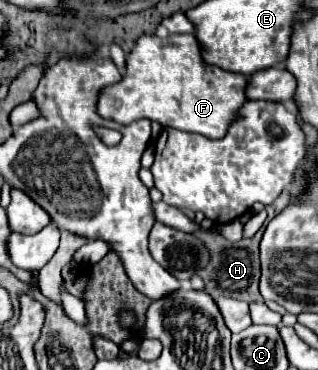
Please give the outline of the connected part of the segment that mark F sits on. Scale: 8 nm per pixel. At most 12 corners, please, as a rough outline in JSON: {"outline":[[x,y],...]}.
{"outline":[[143,35],[101,117],[221,139],[247,75],[195,35]]}

